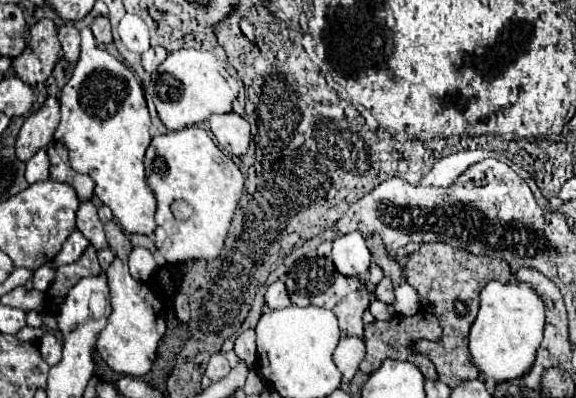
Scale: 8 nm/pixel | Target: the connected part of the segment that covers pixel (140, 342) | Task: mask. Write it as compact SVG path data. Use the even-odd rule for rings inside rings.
M116 257L112 265L106 269L108 289L110 289L110 305L112 313L108 317L106 327L100 331L96 339L96 353L120 375L146 375L152 369L158 341L166 331L164 314L156 315L154 307L148 303L148 287L136 281L128 267Z

